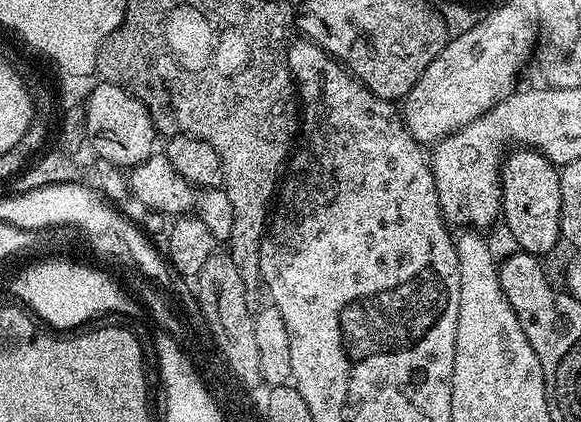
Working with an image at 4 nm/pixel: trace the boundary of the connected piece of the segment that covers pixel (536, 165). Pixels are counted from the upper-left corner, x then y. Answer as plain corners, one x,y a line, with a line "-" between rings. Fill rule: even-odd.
515,148
504,157
501,167
501,222
507,225
511,238
518,249
525,254
544,256
555,245
560,245
561,235
561,180
560,167
550,162
540,150
534,148

